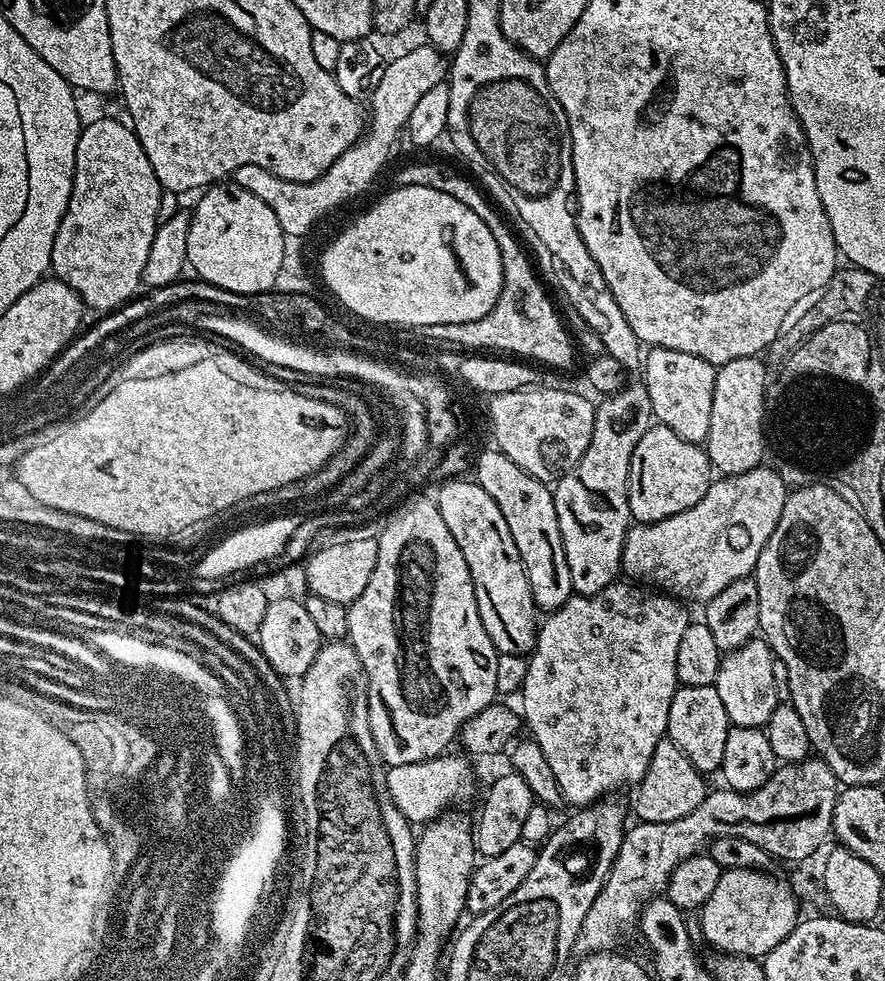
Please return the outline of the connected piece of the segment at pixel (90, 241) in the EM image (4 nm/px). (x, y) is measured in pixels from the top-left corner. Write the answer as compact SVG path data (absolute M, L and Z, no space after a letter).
M92 120L89 124L87 121L87 123L81 127L80 137L78 138L76 173L74 174L74 182L72 183L70 202L68 203L66 214L58 226L58 234L54 238L52 266L50 269L51 275L55 277L55 279L66 282L68 286L73 288L89 309L101 308L103 311L102 313L108 314L113 310L119 309L121 306L128 304L129 301L140 292L138 291L139 288L142 288L146 258L150 254L150 246L154 242L154 234L158 227L158 221L162 216L162 213L160 213L160 196L162 197L162 189L158 182L158 178L154 174L154 166L150 166L150 158L146 158L142 146L138 142L136 133L132 131L131 127L129 127L125 121L123 124L120 120Z

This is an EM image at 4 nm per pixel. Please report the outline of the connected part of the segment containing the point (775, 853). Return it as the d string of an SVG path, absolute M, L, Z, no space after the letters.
M809 758L801 766L780 766L757 792L709 791L704 800L690 814L670 822L645 824L636 822L624 833L624 841L616 855L616 861L608 871L608 880L603 890L594 898L580 932L576 936L575 951L580 954L612 952L615 944L624 936L628 924L635 925L641 917L645 904L653 897L659 897L667 889L669 880L684 861L707 849L709 843L720 836L736 837L756 843L772 858L781 856L784 860L804 860L820 848L820 843L832 832L832 815L838 795L838 781L832 768L822 758Z

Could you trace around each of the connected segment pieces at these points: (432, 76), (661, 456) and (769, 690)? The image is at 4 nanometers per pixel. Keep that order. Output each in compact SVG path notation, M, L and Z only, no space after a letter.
M431 44L419 46L401 59L385 63L384 71L378 75L378 84L370 97L370 123L356 145L343 152L330 166L328 171L315 179L314 182L290 182L289 179L278 178L262 166L244 163L234 174L234 182L240 188L248 190L255 197L260 197L278 218L284 234L309 235L312 226L318 223L326 214L338 206L364 193L377 178L385 166L396 139L408 127L410 113L414 105L422 99L422 94L428 93L433 86L445 83L450 72L450 64L445 53L433 48Z
M656 422L642 434L642 442L634 446L628 475L628 505L632 520L653 524L690 510L701 500L714 479L708 453L699 443L687 441L674 430Z
M754 638L738 650L723 653L714 687L718 690L718 698L722 698L722 706L726 706L729 725L759 730L767 725L778 703L776 672L778 676L776 655L763 638Z

